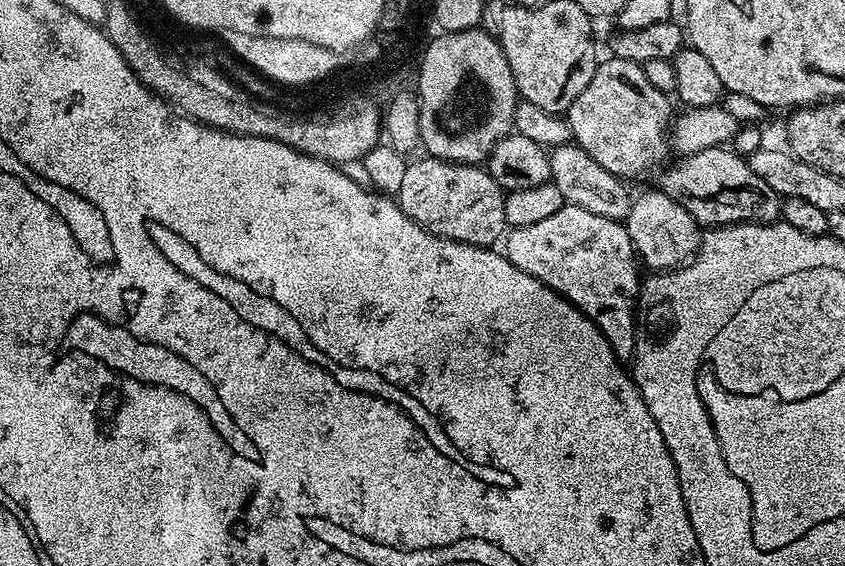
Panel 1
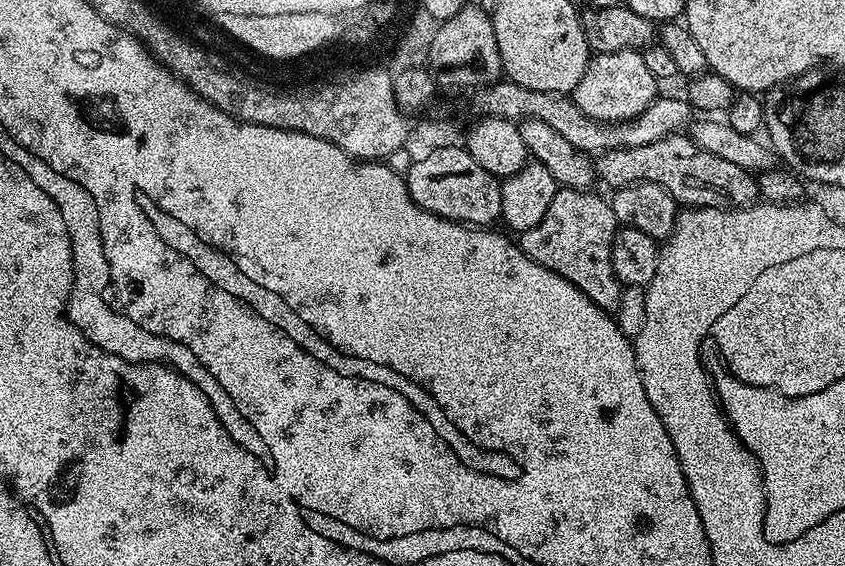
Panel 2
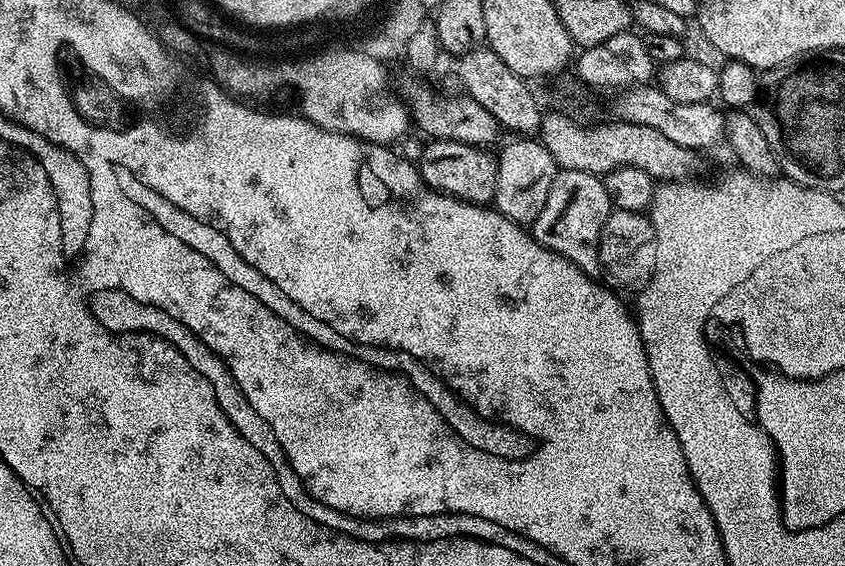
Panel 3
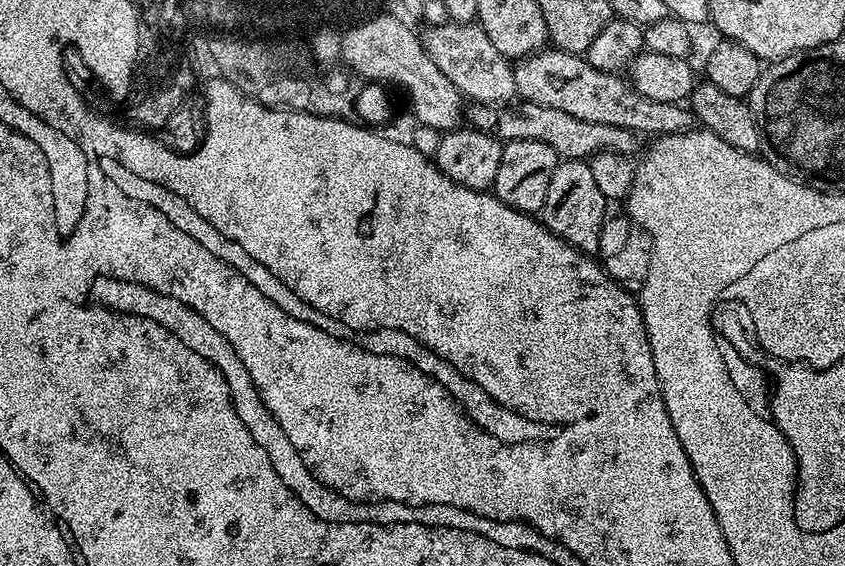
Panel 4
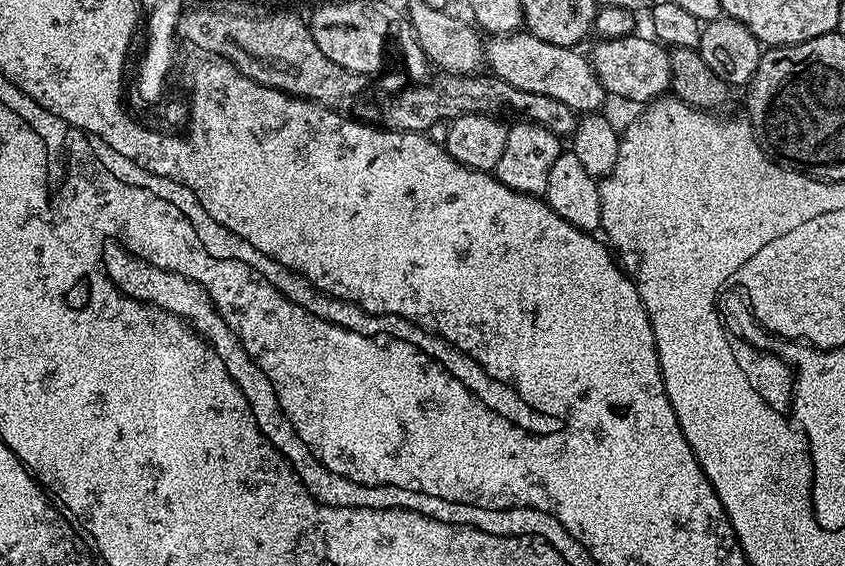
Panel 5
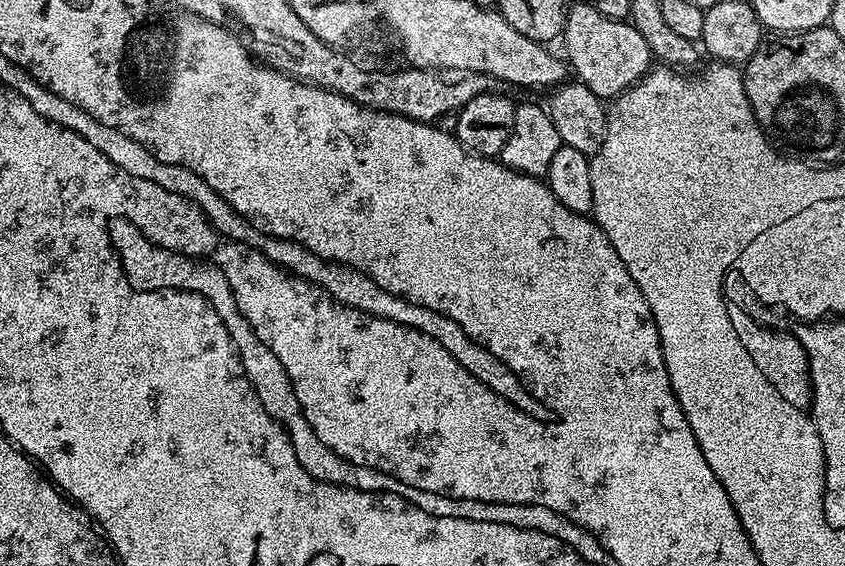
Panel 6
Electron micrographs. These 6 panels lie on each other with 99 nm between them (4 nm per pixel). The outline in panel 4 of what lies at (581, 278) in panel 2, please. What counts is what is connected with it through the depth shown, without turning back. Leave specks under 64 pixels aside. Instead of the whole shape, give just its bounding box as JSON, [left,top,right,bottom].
[542,160,606,254]

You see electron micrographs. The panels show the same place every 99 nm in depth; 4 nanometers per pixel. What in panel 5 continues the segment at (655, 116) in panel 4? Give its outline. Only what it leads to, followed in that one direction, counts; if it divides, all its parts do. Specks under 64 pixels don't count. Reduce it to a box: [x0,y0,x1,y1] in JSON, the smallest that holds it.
[486,30,606,114]

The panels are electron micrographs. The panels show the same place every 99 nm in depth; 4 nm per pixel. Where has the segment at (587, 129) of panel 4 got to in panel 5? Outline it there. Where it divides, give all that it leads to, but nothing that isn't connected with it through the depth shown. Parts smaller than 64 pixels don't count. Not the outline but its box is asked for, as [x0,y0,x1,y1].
[382,74,578,138]

